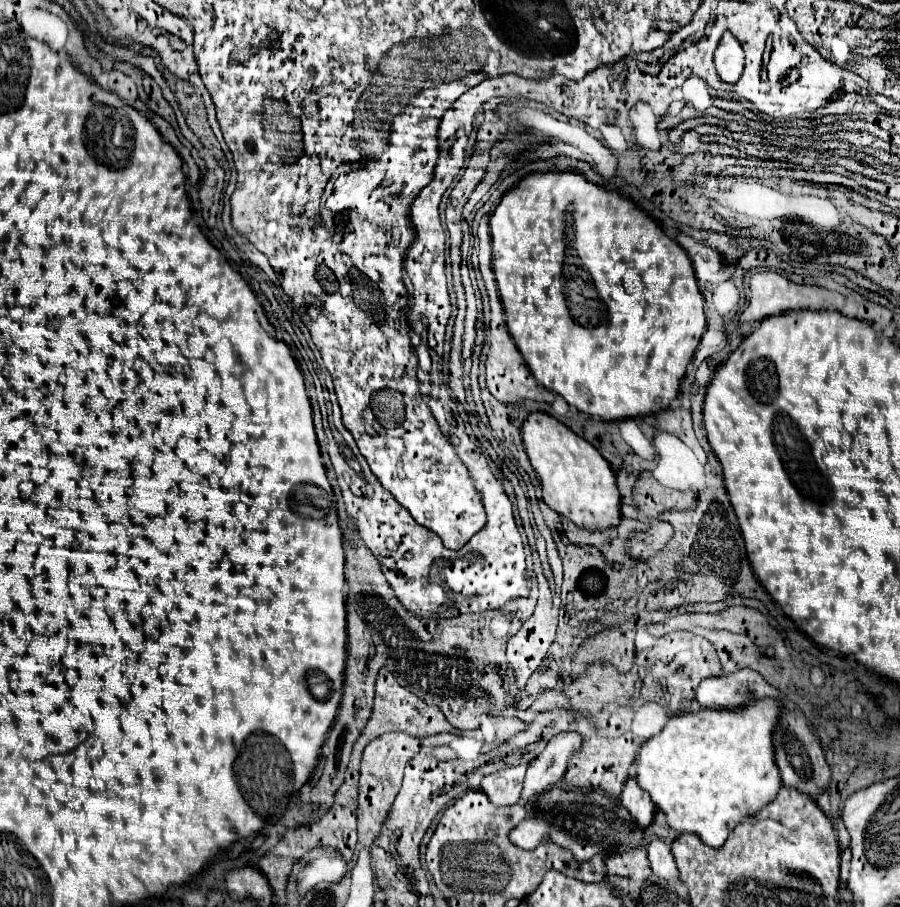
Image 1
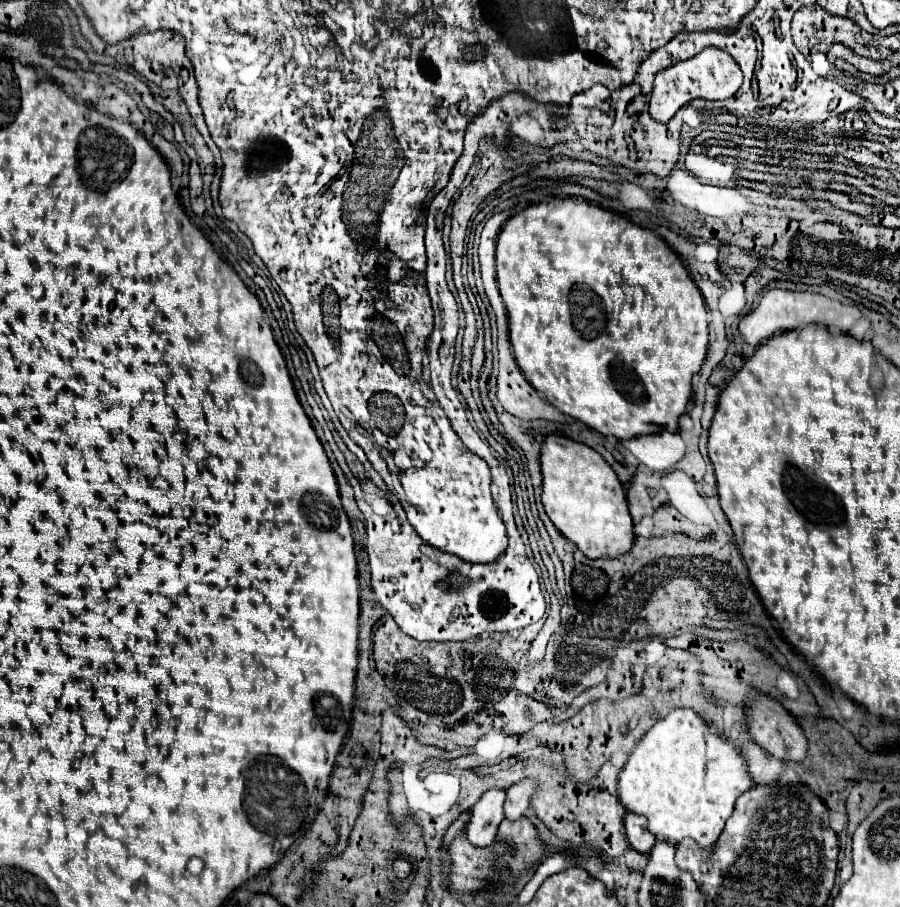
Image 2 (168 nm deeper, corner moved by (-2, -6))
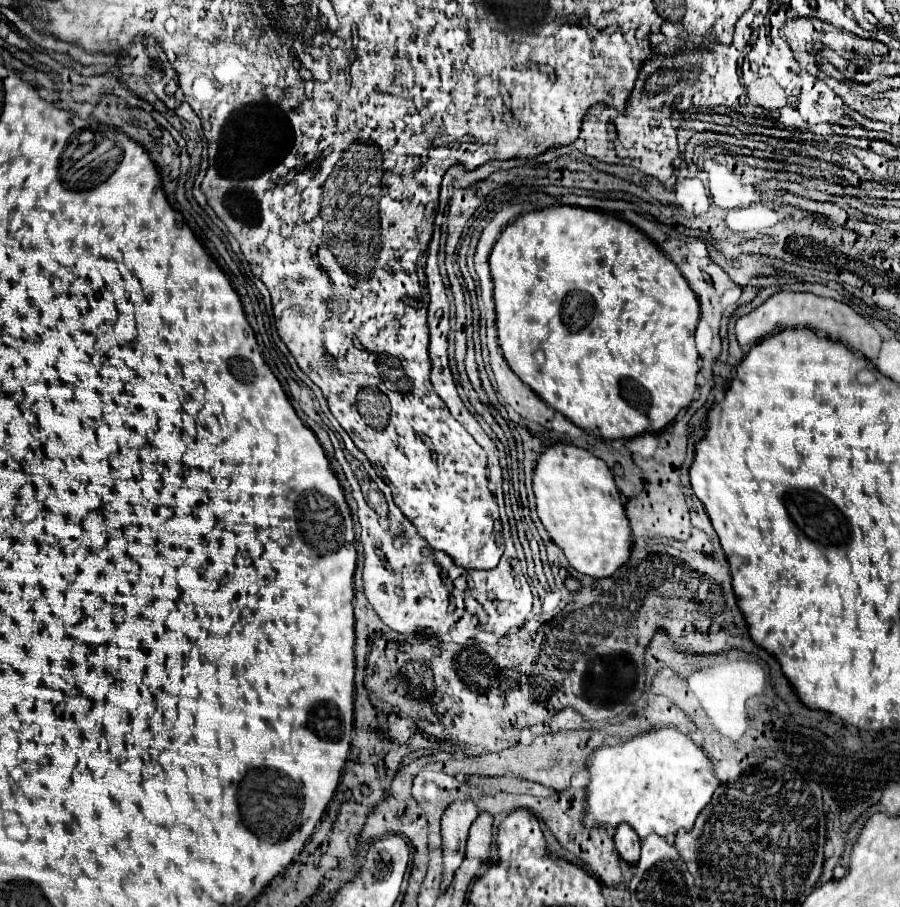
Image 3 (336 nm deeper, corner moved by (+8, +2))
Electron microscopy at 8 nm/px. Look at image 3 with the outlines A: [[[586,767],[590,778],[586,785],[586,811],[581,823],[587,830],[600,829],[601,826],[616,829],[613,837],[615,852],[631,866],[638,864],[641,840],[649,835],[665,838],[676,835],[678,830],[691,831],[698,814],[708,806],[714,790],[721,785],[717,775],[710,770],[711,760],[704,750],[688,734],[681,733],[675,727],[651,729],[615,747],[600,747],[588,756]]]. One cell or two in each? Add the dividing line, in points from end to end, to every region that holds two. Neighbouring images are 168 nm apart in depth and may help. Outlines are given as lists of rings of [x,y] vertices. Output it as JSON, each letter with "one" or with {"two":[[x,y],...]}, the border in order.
{"A":{"two":[[616,829],[622,823],[626,823],[641,839]]}}

